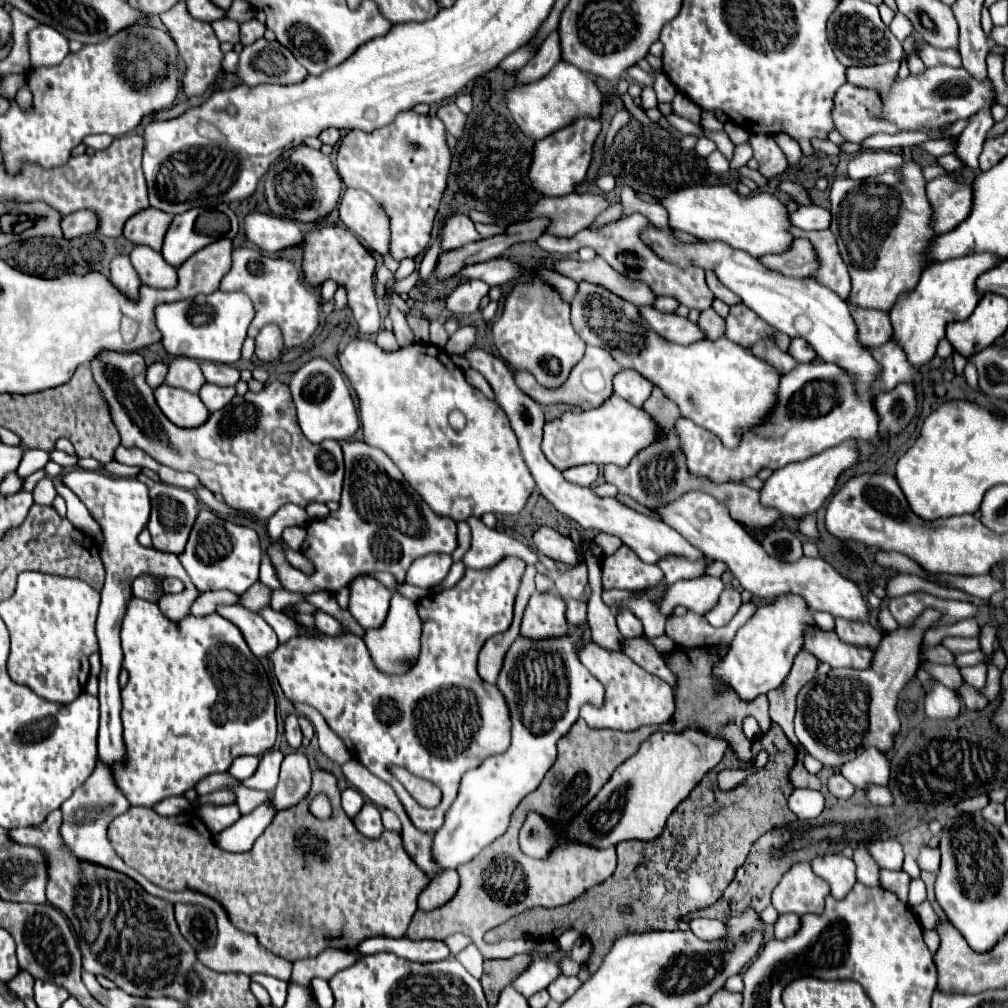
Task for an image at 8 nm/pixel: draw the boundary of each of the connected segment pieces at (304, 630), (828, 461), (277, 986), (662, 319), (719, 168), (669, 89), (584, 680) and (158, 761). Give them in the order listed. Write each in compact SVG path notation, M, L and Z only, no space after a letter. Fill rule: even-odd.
M263 609L263 613L259 613L259 615L273 627L273 631L275 631L277 637L279 637L279 643L289 641L289 639L295 637L295 635L311 635L311 637L315 637L315 635L319 633L315 627L305 627L305 625L297 623L295 619L287 617L285 613L281 613L281 611Z
M849 439L827 453L821 453L817 457L811 457L807 461L791 463L779 471L775 471L761 489L761 503L767 507L777 507L787 517L801 517L807 513L815 513L833 493L833 487L839 479L839 475L847 469L851 469L859 461L859 447L857 441Z
M253 973L251 975L251 981L255 983L261 983L269 995L271 995L271 1003L275 1007L283 1007L285 1005L285 995L287 995L287 983L275 979L275 977L269 977L269 975L263 975L263 973Z
M639 307L643 317L647 317L647 323L667 341L673 341L677 345L691 345L695 341L705 339L705 333L699 329L697 323L691 323L687 317L679 315L667 315L657 309L643 309Z
M715 151L707 157L707 169L715 175L723 175L723 173L729 171L729 161L719 151Z
M664 73L656 77L653 88L657 93L657 101L659 103L671 103L675 93L677 93L677 89L673 87L673 83Z
M579 629L577 635L573 637L565 635L561 639L551 639L551 641L527 641L523 637L517 637L517 641L507 651L503 671L499 673L497 683L501 693L505 693L507 703L511 703L511 721L513 721L511 745L505 753L487 757L477 769L471 769L463 775L459 785L459 795L453 801L451 809L447 811L443 827L433 837L431 851L433 851L435 863L439 865L439 871L435 875L445 871L457 871L459 865L469 863L483 847L487 847L491 841L495 841L499 835L505 833L509 825L509 817L515 811L515 807L521 803L521 799L527 793L539 787L545 773L553 767L557 759L555 745L559 737L563 737L571 729L571 725L577 721L579 707L585 701L593 701L595 705L603 703L603 693L605 693L603 685L595 677L591 677L591 673L577 661L575 641L581 637L581 631L583 629Z
M133 597L131 605L127 607L127 615L123 619L123 629L121 629L121 641L123 641L123 667L129 671L129 683L121 689L121 699L123 699L123 739L127 745L127 765L125 771L121 771L121 767L115 767L115 779L119 789L123 791L123 795L129 799L131 805L137 807L153 807L157 801L165 799L165 797L173 797L173 795L183 795L187 789L193 789L195 781L203 779L205 775L211 773L225 773L231 765L231 761L239 755L263 755L267 753L277 739L277 717L275 717L275 697L267 679L267 673L261 665L261 661L249 651L243 635L239 633L239 629L227 621L225 617L219 617L219 613L211 613L207 617L185 617L179 623L171 623L167 621L167 617L163 617L159 613L157 603L151 601L143 601Z

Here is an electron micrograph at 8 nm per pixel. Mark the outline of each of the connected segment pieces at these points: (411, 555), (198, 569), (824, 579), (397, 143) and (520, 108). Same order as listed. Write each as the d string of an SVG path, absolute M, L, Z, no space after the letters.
M345 441L343 453L345 485L341 507L335 511L335 515L329 515L321 521L311 521L307 525L307 539L301 545L303 557L313 563L313 573L303 573L291 567L282 557L282 549L277 543L267 550L279 581L287 591L337 593L351 581L351 577L375 571L395 573L397 581L403 583L405 573L415 559L429 553L453 553L457 547L455 521L451 517L433 513L381 449L369 447L363 441Z
M203 509L199 511L199 517L191 529L185 551L179 553L179 561L187 571L191 583L201 593L229 589L237 595L243 595L259 579L259 563L261 563L259 537L251 527L235 525Z
M685 493L681 501L675 501L655 511L663 517L667 525L679 531L691 545L699 547L709 559L723 561L729 567L729 571L737 577L741 587L749 591L755 599L777 599L787 593L793 593L803 597L809 609L813 611L827 611L833 617L867 621L869 607L865 605L863 593L857 587L857 583L839 575L821 557L801 557L795 563L785 563L767 555L765 549L737 521L731 519L727 507L717 503L713 497L705 493Z
M415 111L399 113L391 125L375 129L373 133L351 129L341 139L337 147L339 177L347 187L367 191L387 213L391 229L389 253L395 261L417 257L427 249L433 219L447 185L449 161L451 153L443 121Z
M559 61L547 77L529 85L515 85L513 89L505 91L505 99L519 129L535 141L569 127L577 119L601 119L603 109L603 95L597 85L589 77L585 77L585 73L581 73L577 67L567 65L563 61Z

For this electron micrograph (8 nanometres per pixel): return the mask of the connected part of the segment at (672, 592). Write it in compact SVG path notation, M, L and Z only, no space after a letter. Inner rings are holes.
M699 577L699 579L681 579L665 589L657 601L661 615L671 615L677 605L687 607L693 613L707 613L711 605L719 599L719 593L725 589L719 577Z

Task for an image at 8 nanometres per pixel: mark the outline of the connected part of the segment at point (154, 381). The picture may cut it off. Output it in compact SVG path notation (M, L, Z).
M153 363L147 369L147 383L149 383L149 387L151 389L157 389L159 385L163 385L167 371L169 371L169 365L167 363Z

